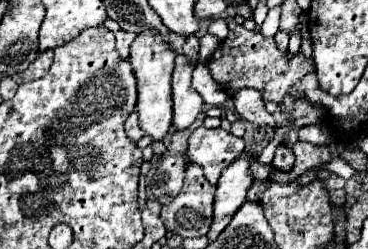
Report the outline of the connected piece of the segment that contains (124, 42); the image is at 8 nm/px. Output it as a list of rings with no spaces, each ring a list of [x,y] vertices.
[[[126,31],[116,33],[116,49],[118,49],[118,53],[122,53],[124,59],[128,57],[128,49],[134,39],[136,39],[136,33],[126,33]]]

